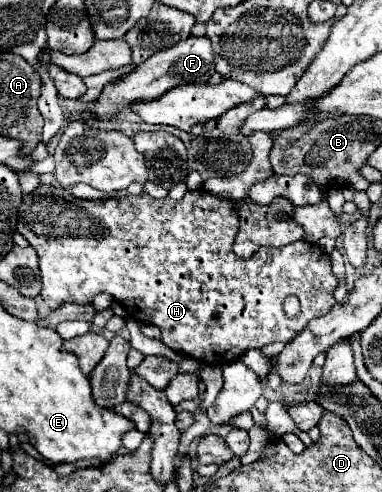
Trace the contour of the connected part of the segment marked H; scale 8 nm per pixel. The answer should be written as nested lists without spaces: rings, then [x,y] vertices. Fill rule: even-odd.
[[[39,186],[31,194],[23,196],[23,202],[19,206],[19,222],[17,222],[17,232],[23,238],[27,238],[27,242],[33,246],[33,250],[39,256],[39,270],[41,270],[41,282],[43,282],[41,298],[45,300],[45,304],[51,310],[59,308],[65,302],[89,304],[95,298],[95,294],[107,292],[123,304],[123,308],[129,312],[131,318],[135,318],[137,322],[153,324],[153,326],[161,328],[161,342],[165,346],[169,346],[171,350],[175,350],[179,354],[191,356],[191,358],[195,358],[203,364],[209,364],[209,366],[225,366],[231,360],[237,360],[243,352],[247,352],[251,348],[261,348],[261,346],[273,344],[273,342],[287,344],[287,342],[291,342],[291,338],[295,338],[295,334],[299,334],[309,324],[309,320],[327,314],[335,306],[333,292],[335,292],[335,286],[337,286],[337,278],[333,276],[333,270],[331,270],[331,258],[323,248],[319,248],[317,244],[309,244],[305,240],[297,240],[295,244],[287,244],[283,248],[261,248],[249,260],[241,260],[231,252],[237,228],[239,228],[239,216],[237,216],[235,202],[227,200],[227,198],[221,198],[221,196],[215,196],[207,190],[189,190],[183,200],[171,200],[169,196],[163,198],[163,200],[155,200],[147,194],[143,194],[143,196],[125,196],[123,200],[115,200],[115,198],[81,200],[81,198],[71,196],[67,190],[63,190],[59,186]],[[287,296],[297,296],[299,298],[301,312],[295,318],[285,316],[283,300]]]

